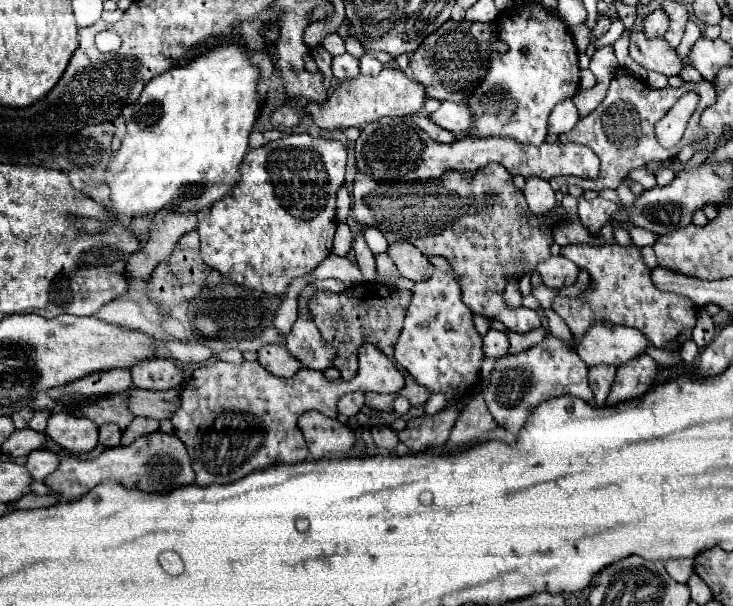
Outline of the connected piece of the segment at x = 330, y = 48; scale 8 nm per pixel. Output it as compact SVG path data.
M338 34L327 35L321 45L333 56L346 52L344 40Z

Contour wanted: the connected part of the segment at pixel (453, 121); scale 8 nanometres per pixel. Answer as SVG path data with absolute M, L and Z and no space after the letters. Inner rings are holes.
M443 102L437 112L431 114L431 118L445 130L453 132L455 136L461 136L471 130L473 126L473 112L465 104L453 104Z

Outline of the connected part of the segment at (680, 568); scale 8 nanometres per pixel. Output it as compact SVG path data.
M679 558L679 560L667 560L665 570L671 578L675 578L681 584L687 584L689 576L693 574L693 560L691 558Z

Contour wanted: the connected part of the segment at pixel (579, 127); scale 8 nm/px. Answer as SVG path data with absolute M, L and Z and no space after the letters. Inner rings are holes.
M621 68L615 72L615 78L611 80L611 86L607 90L607 104L599 104L589 116L581 118L575 128L567 134L561 136L561 144L565 142L579 142L579 144L585 144L589 146L597 158L601 160L601 168L599 168L599 176L594 179L583 179L574 176L559 176L551 178L549 183L554 191L560 190L560 188L566 185L577 184L581 186L583 190L597 190L601 192L603 188L617 188L619 182L635 168L639 166L645 166L647 162L663 162L663 160L671 160L679 154L679 150L685 146L685 144L691 144L695 140L703 140L705 136L705 130L701 128L699 124L699 118L705 108L713 106L717 100L717 92L715 92L715 86L707 80L699 82L699 84L691 84L691 82L685 82L681 88L661 88L661 90L653 90L649 88L645 82L629 76L629 72L623 72ZM687 90L693 90L697 96L699 96L699 104L697 104L697 110L695 114L692 114L687 122L687 130L683 134L683 138L679 140L677 146L673 148L663 148L657 140L655 140L655 124L671 110L671 106L679 100L681 94L685 94Z

